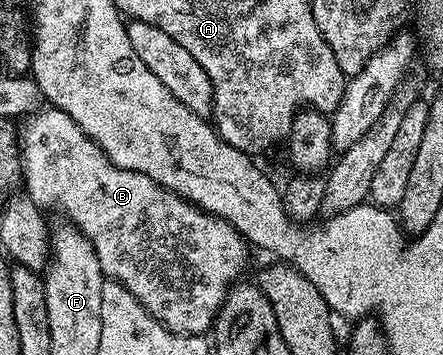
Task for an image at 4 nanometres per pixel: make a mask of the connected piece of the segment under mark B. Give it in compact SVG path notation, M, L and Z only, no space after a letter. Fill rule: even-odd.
M42 107L37 113L26 116L23 123L25 126L22 124L19 129L19 156L23 170L23 189L29 200L34 205L44 207L46 210L58 209L59 212L66 213L69 216L66 217L68 224L77 226L77 230L89 240L91 247L95 247L99 267L104 271L106 278L118 281L120 285L127 287L127 291L131 291L131 295L135 295L135 299L139 299L139 303L143 303L145 310L161 324L166 325L172 333L182 333L188 337L208 334L212 330L213 322L217 319L217 313L223 307L225 296L242 280L241 272L244 271L245 264L249 261L251 246L242 233L235 227L231 227L231 223L227 223L222 217L216 217L214 213L205 213L189 201L177 196L176 193L163 188L155 179L147 179L147 175L143 175L139 171L112 165L105 152L97 146L97 142L90 139L62 109Z

